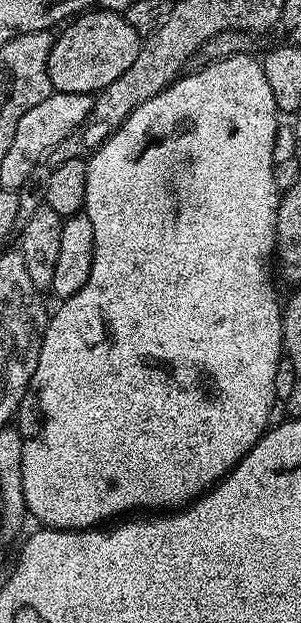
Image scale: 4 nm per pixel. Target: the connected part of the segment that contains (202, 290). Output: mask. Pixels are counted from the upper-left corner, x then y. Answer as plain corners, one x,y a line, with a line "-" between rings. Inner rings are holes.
237,53
237,54
236,54
236,55
232,55
232,56
231,56
231,57
220,57
220,58
217,58
217,59
214,59
214,60
211,60
211,61
210,61
210,62
209,62
209,63
206,63
206,64
210,64
210,65
206,65
206,66
204,66
204,67
203,67
203,69
198,69
198,70
196,70
196,71
195,71
195,73
192,73
192,74
190,74
190,75
189,75
189,76
188,76
188,77
186,77
186,76
187,76
187,75
184,75
184,76
181,76
181,77
180,77
180,78
179,78
179,79
175,79
175,80
173,80
173,81
171,81
171,82
170,82
170,86
168,86
168,88
167,88
167,89
165,89
165,90
164,90
164,91
160,91
160,92
159,92
159,93
157,93
157,94
156,94
156,95
152,95
152,99
148,99
148,100
147,100
147,101
145,101
145,102
144,102
144,103
140,103
140,107
136,107
136,111
132,111
132,112
131,112
131,113
129,113
129,114
128,114
128,115
127,115
127,116
126,116
126,117
125,117
125,119
123,119
123,120
122,120
122,126
120,126
120,128
119,128
119,129
115,129
115,130
114,130
114,132
113,132
113,133
111,133
111,135
110,135
110,138
108,138
108,140
107,140
107,141
106,141
106,142
105,142
105,143
103,143
103,145
102,145
102,146
100,146
100,148
99,148
99,149
96,149
96,150
94,150
94,152
93,152
93,153
91,153
91,154
89,154
89,157
88,157
88,160
87,160
87,161
86,161
86,170
87,170
87,171
88,171
88,183
87,183
87,184
86,184
86,208
85,208
85,210
84,210
84,211
85,211
85,212
86,212
86,214
87,214
87,215
88,215
88,219
92,219
92,239
93,239
93,240
94,240
94,254
93,254
93,255
92,255
92,271
88,271
88,283
84,283
84,287
80,287
80,291
76,291
76,295
72,295
72,296
71,296
71,297
68,297
68,298
65,298
65,300
63,300
63,301
62,301
62,302
61,302
61,304
59,304
59,305
62,305
62,306
60,306
60,307
59,307
59,309
58,309
58,310
56,310
56,311
55,311
55,313
54,313
54,310
53,310
53,313
52,313
52,316
51,316
51,317
50,317
50,318
49,318
49,320
47,320
47,322
46,322
46,334
45,334
45,335
44,335
44,339
43,339
43,340
42,340
42,346
41,346
41,347
40,347
40,359
39,359
39,360
38,360
38,366
37,366
37,367
36,367
36,371
35,371
35,372
34,372
34,374
33,374
33,375
32,375
32,379
31,379
31,380
30,380
30,388
29,388
29,389
27,389
27,391
26,391
26,394
25,394
25,395
24,395
24,399
23,399
23,400
22,400
22,405
21,405
21,406
20,406
20,407
19,407
19,409
18,409
18,412
17,412
17,414
16,414
16,428
17,428
17,430
18,430
18,432
19,432
19,433
21,433
21,435
22,435
22,442
23,442
23,443
24,443
24,459
23,459
23,460
22,460
22,478
23,478
23,479
24,479
24,499
25,499
25,500
26,500
26,511
27,511
27,514
29,514
29,516
30,516
30,517
31,517
31,518
33,518
33,520
34,520
34,517
35,517
35,519
36,519
36,520
38,520
38,522
37,522
37,524
38,524
38,525
39,525
39,526
42,526
42,527
45,527
45,528
48,528
48,529
93,529
93,528
95,528
95,527
98,527
98,526
101,526
101,525
102,525
102,524
103,524
103,523
110,523
110,522
113,522
113,521
114,521
114,520
115,520
115,519
118,519
118,518
121,518
121,517
122,517
122,516
123,516
123,515
126,515
126,514
129,514
129,513
126,513
126,512
128,512
128,511
129,511
129,509
138,509
138,508
140,508
140,507
141,507
141,505
163,505
163,507
164,507
164,508
166,508
166,509
163,509
163,510
166,510
166,511
170,511
170,510
173,510
173,509
174,509
174,508
175,508
175,507
185,507
185,506
187,506
187,505
189,505
189,504
190,504
190,502
191,502
191,501
194,501
194,500
195,500
195,499
197,499
197,497
200,497
200,496
202,496
202,494
204,494
204,493
206,493
206,492
208,492
208,490
210,490
210,489
213,489
213,488
214,488
214,486
215,486
215,485
217,485
217,484
218,484
218,482
219,482
219,481
221,481
221,480
222,480
222,478
223,478
223,477
225,477
225,476
226,476
226,474
227,474
227,473
231,473
231,471
232,471
232,470
234,470
234,468
235,468
235,467
237,467
237,466
238,466
238,464
239,464
239,463
240,463
240,459
241,459
241,458
242,458
242,456
244,456
244,454
245,454
245,453
247,453
247,451
248,451
248,450
250,450
250,448
251,448
251,447
253,447
253,446
254,446
254,444
255,444
255,443
256,443
256,442
257,442
257,441
259,441
259,440
260,440
260,439
261,439
261,438
262,438
262,435
263,435
263,433
265,433
265,432
266,432
266,430
267,430
267,428
268,428
268,426
269,426
269,425
270,425
270,424
271,424
271,421
270,421
270,412
272,412
272,411
273,411
273,409
274,409
274,405
275,405
275,406
276,406
276,398
275,398
275,395
274,395
274,380
275,380
275,379
276,379
276,367
277,367
277,366
278,366
278,364
279,364
279,363
280,363
280,362
281,362
281,361
282,361
282,360
283,360
283,359
284,359
284,354
283,354
283,352
282,352
282,305
281,305
281,304
280,304
280,297
279,297
279,301
278,301
278,297
277,297
277,295
276,295
276,294
274,294
274,281
273,281
273,279
272,279
272,278
270,278
270,261
271,261
271,265
272,265
272,258
273,258
273,257
274,257
274,256
275,256
275,253
276,253
276,219
277,219
277,218
278,218
278,202
279,202
279,200
280,200
280,188
279,188
279,189
278,189
278,181
277,181
277,179
276,179
276,178
274,178
274,144
276,144
276,143
277,143
277,141
278,141
278,120
280,120
280,114
279,114
279,112
278,112
278,108
277,108
277,107
276,107
276,99
272,99
272,91
271,91
271,90
270,90
270,89
269,89
269,87
268,87
268,79
264,79
264,67
263,67
263,66
262,66
262,62
261,62
261,60
259,60
259,58
258,58
258,57
257,57
257,56
256,56
256,57
255,57
255,58
254,58
254,55
251,55
251,54
250,54
250,53

